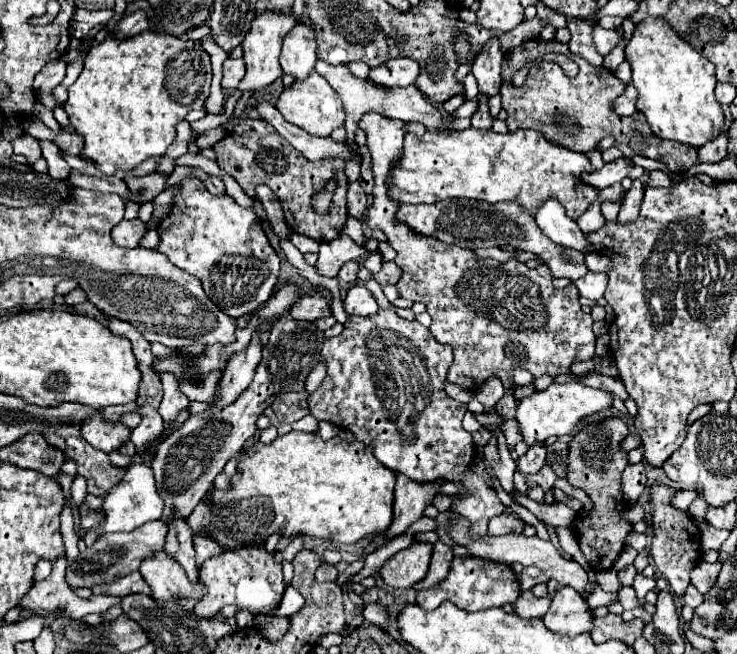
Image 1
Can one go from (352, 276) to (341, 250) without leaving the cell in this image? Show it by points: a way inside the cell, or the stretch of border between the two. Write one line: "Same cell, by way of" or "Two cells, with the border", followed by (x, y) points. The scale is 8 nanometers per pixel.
Two cells, with the border (337, 277), (340, 268), (342, 268), (344, 264), (347, 264), (352, 260), (360, 261)

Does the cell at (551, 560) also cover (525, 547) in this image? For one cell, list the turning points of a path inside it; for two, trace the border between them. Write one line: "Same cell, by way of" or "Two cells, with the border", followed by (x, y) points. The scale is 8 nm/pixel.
Same cell, by way of (538, 555)

